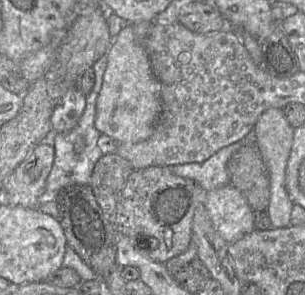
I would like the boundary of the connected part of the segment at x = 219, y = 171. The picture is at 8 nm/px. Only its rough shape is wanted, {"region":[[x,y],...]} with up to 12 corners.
{"region":[[253,130],[209,159],[169,167],[203,192],[230,184],[227,164]]}

